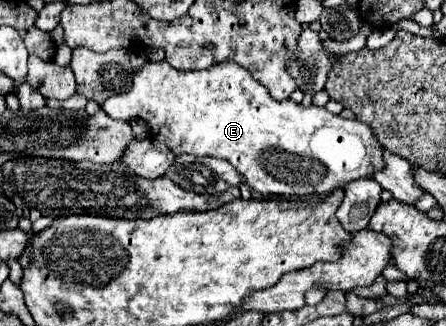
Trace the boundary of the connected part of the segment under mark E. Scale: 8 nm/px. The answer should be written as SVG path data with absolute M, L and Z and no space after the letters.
M167 61L147 63L143 69L135 71L133 87L127 93L109 97L101 109L111 119L147 121L153 139L169 145L169 149L177 155L193 153L197 157L219 157L229 161L245 177L245 183L263 195L329 195L349 181L373 177L375 171L383 169L383 145L369 125L357 119L333 115L325 107L303 107L293 99L277 101L251 77L245 67L233 61L217 63L203 71L177 71Z

